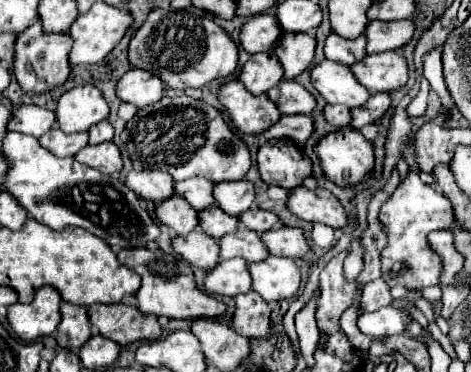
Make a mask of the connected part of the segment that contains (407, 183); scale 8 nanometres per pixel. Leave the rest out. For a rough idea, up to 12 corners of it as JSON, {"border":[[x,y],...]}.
{"border":[[417,172],[379,210],[389,286],[439,286],[427,234],[455,226],[451,202]]}

